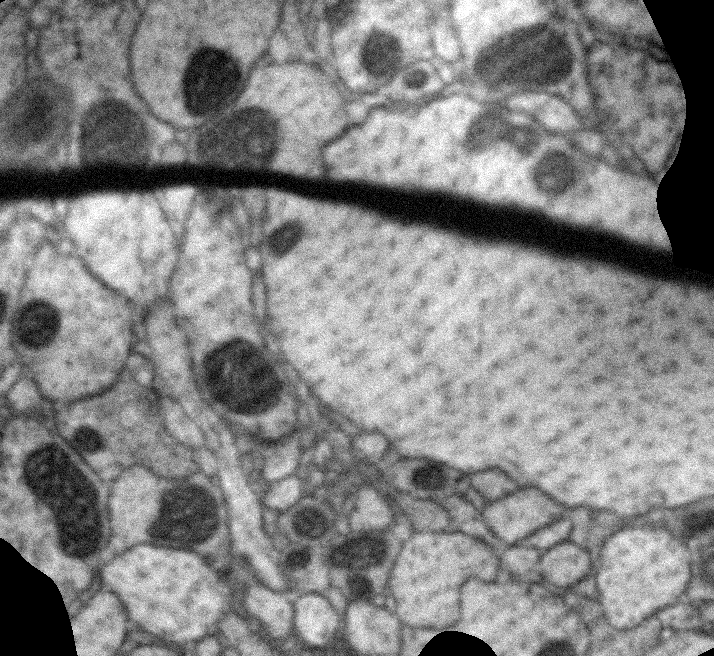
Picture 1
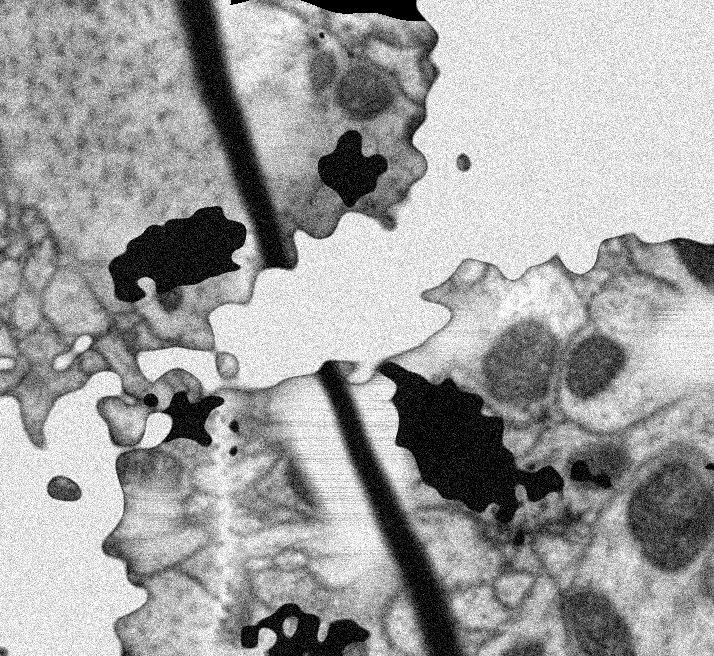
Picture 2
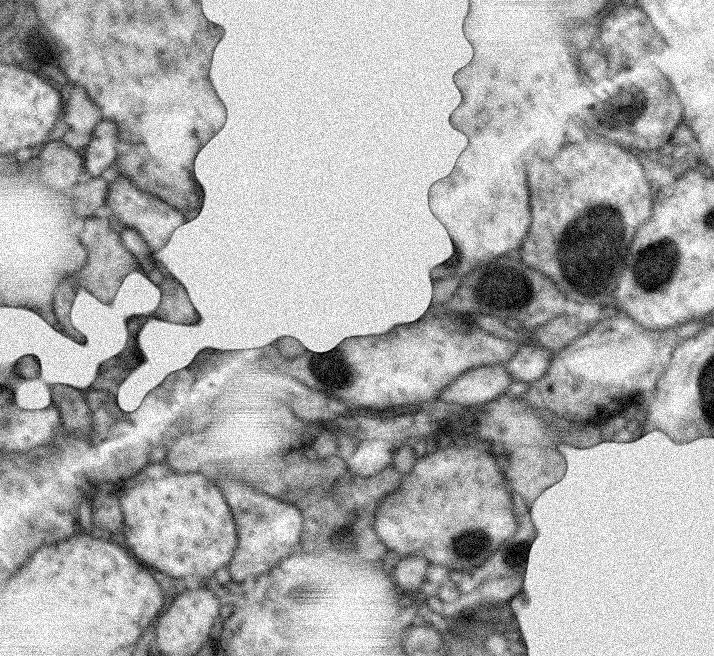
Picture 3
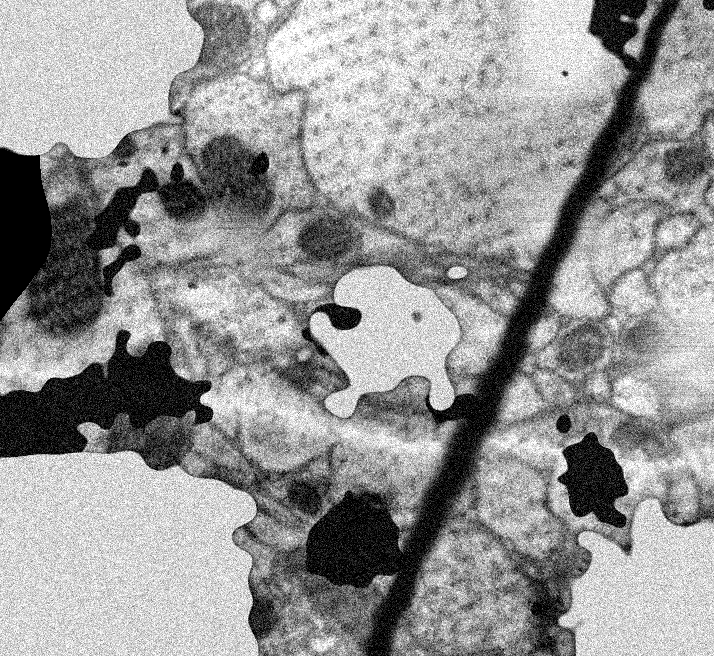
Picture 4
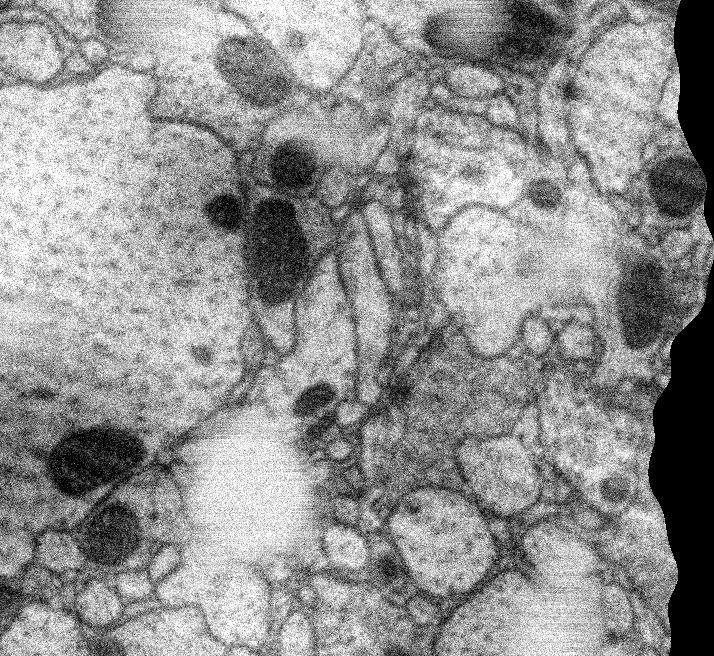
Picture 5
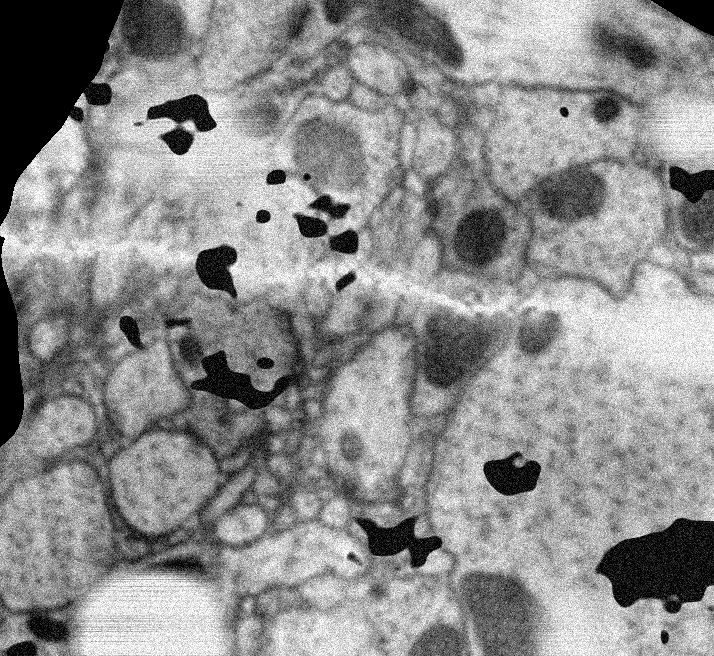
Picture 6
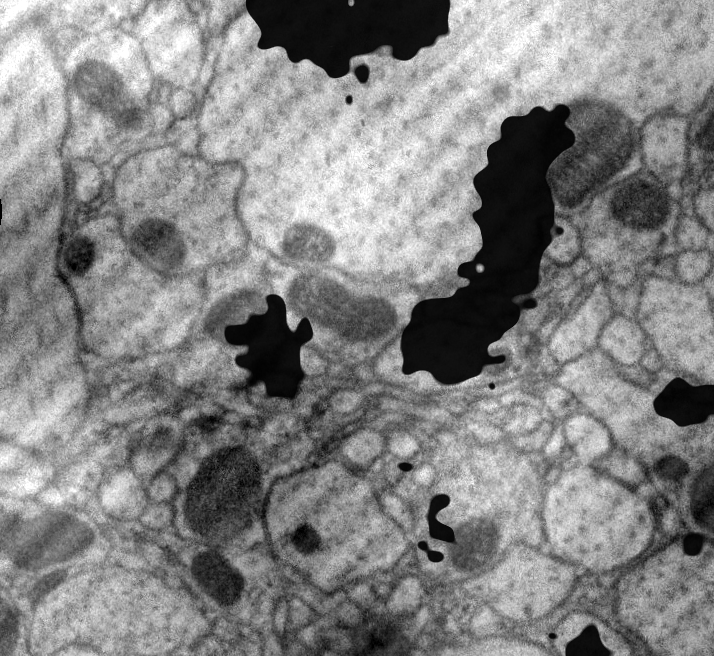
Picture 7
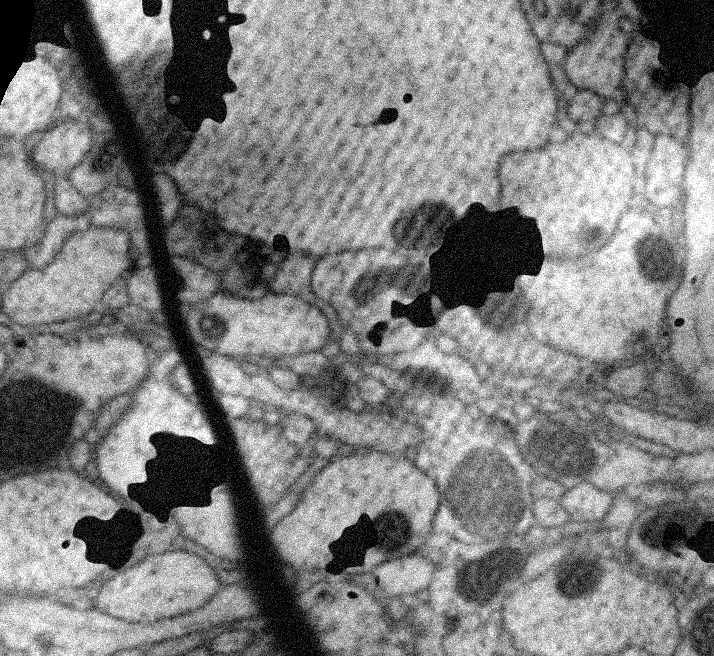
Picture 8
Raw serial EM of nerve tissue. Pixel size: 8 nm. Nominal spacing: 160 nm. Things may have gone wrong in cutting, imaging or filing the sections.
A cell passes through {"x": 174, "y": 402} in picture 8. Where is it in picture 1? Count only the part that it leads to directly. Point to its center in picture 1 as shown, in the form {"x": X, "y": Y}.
{"x": 177, "y": 597}

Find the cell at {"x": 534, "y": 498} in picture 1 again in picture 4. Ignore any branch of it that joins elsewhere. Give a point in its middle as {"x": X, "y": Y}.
{"x": 625, "y": 239}

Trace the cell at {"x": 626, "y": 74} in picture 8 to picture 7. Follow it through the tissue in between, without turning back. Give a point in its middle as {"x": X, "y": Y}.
{"x": 111, "y": 80}

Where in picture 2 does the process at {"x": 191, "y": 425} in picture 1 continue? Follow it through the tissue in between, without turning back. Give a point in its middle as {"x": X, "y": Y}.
{"x": 335, "y": 573}

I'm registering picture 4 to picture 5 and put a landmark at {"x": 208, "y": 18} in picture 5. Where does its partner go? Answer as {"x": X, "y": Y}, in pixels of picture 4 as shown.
{"x": 195, "y": 112}

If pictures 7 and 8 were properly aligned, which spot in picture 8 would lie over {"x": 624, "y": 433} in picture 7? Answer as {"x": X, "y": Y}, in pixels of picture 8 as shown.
{"x": 138, "y": 376}

